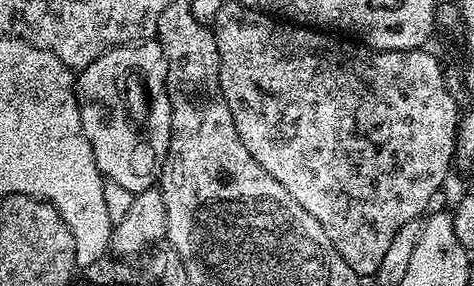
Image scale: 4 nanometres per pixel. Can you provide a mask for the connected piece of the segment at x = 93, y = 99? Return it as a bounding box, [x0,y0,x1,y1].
[75,41,172,193]

